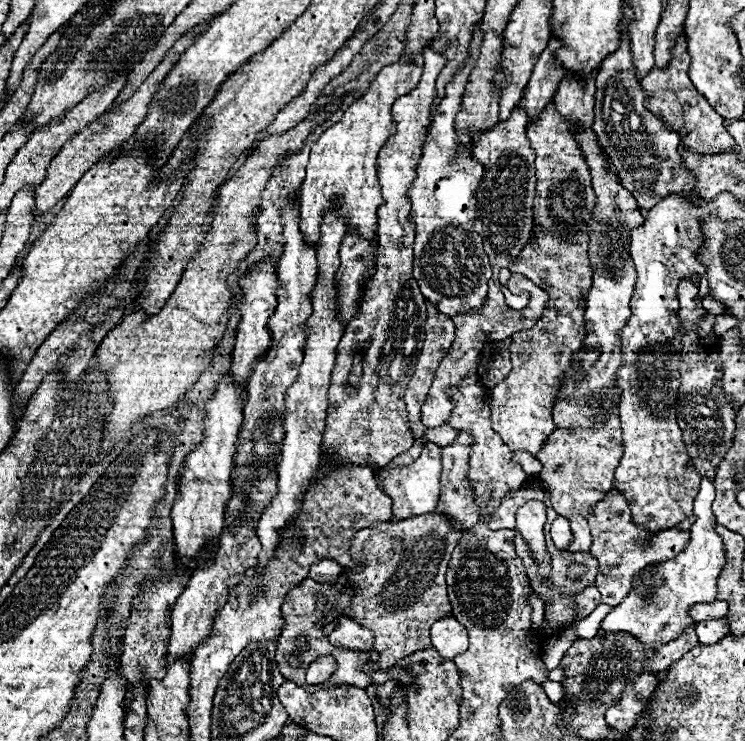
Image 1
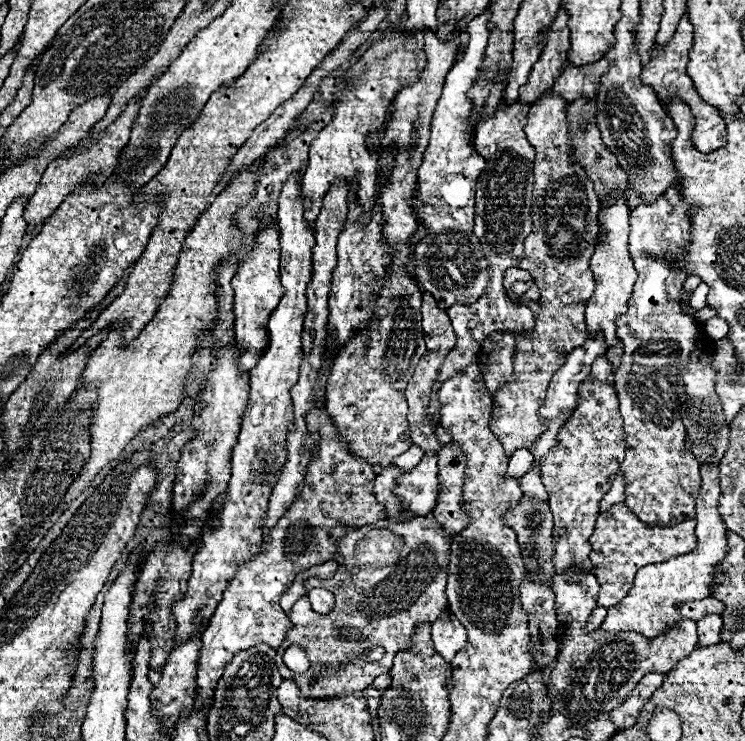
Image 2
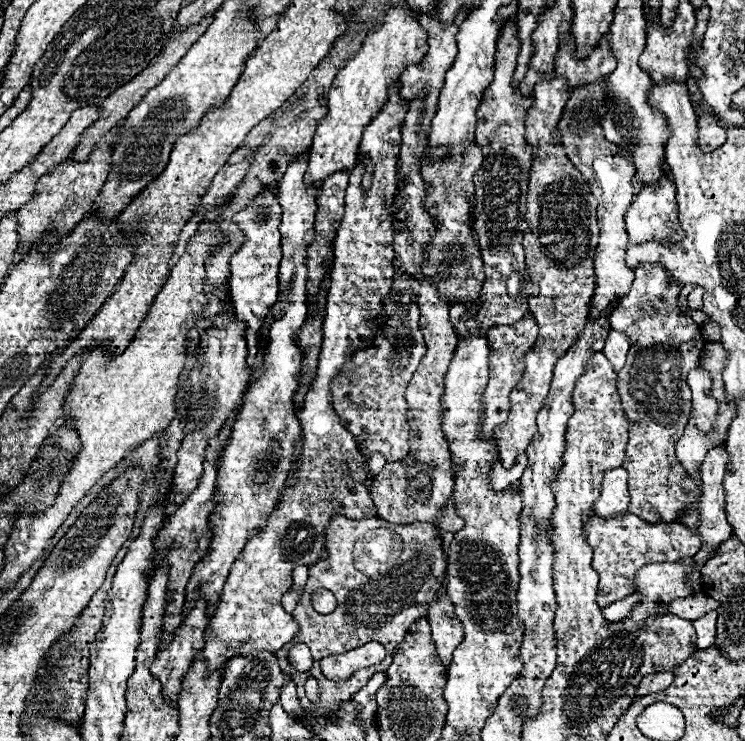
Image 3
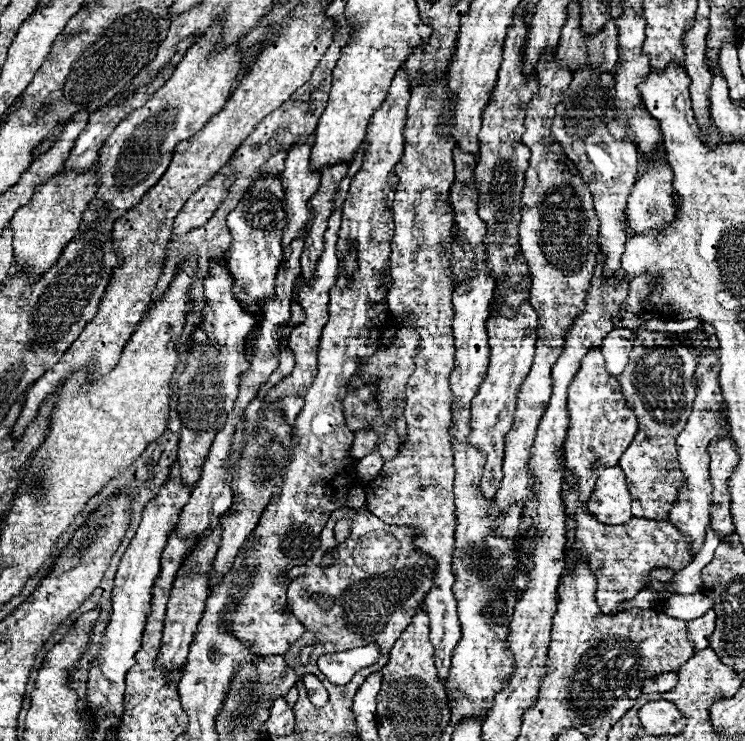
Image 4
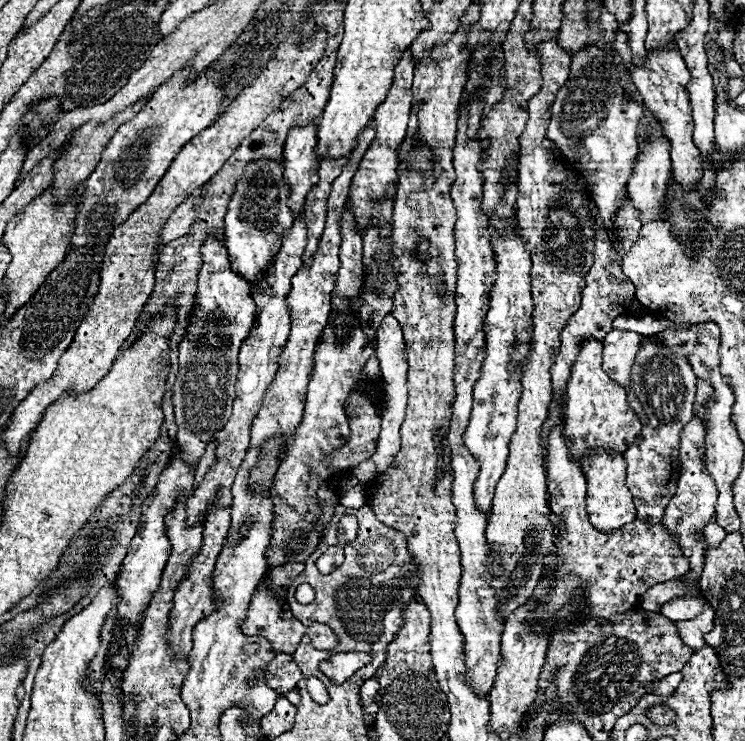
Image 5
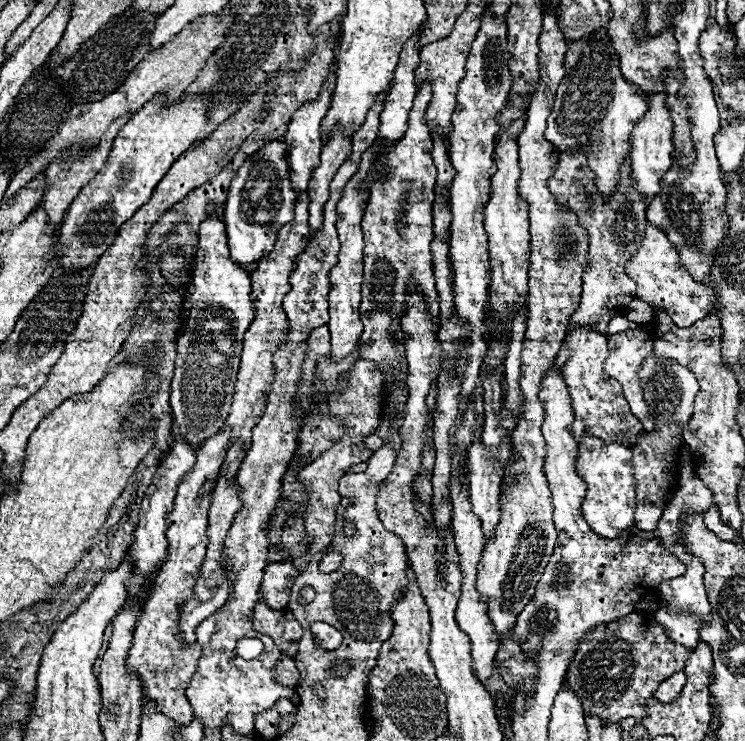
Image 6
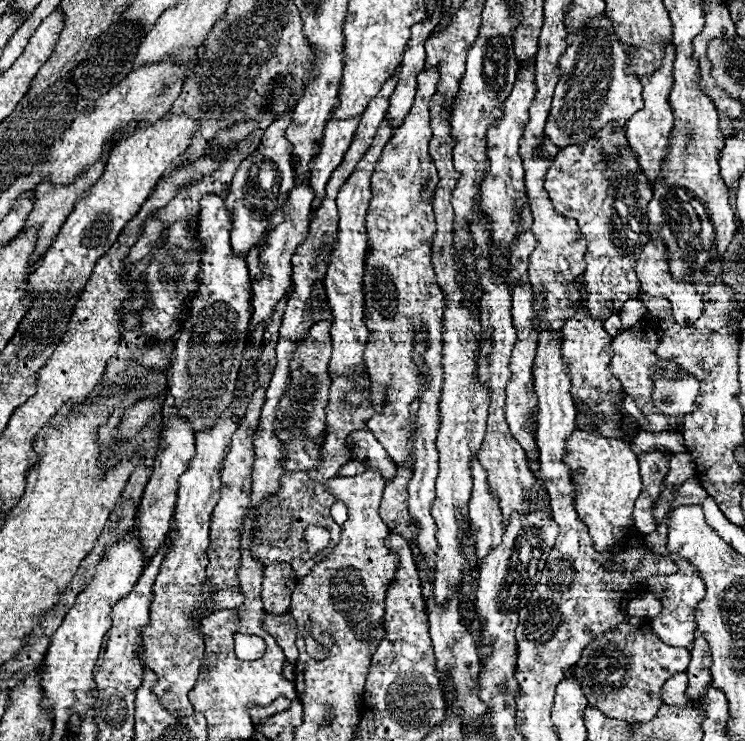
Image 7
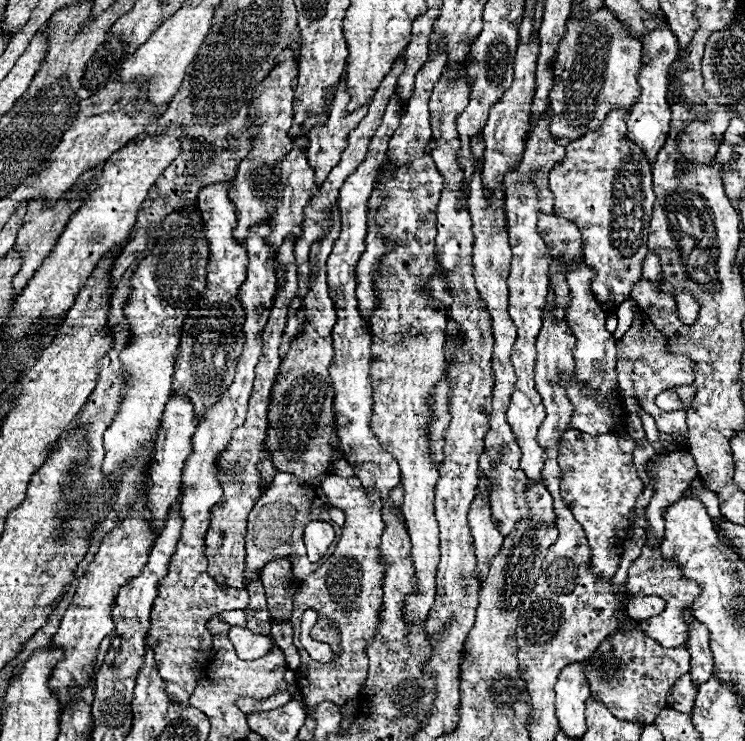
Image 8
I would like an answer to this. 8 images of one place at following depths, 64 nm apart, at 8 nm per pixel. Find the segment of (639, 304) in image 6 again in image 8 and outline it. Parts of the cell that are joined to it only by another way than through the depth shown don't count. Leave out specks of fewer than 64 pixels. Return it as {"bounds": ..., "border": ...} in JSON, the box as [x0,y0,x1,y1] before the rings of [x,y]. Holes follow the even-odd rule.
{"bounds":[614,300,636,340],"border":[[[626,300],[618,306],[616,316],[618,316],[618,330],[614,332],[614,336],[620,340],[624,336],[624,332],[632,326],[634,322],[634,314],[636,314],[636,302],[634,300]]]}

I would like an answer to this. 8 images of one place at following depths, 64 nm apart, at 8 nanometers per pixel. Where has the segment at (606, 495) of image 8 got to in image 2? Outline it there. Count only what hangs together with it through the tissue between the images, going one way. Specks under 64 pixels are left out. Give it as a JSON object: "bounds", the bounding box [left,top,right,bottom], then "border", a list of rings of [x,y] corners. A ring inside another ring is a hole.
{"bounds":[600,472,624,510],"border":[[[616,472],[614,476],[612,476],[612,486],[610,486],[610,490],[604,494],[604,498],[602,498],[602,502],[600,502],[600,510],[608,510],[612,504],[616,504],[616,502],[624,502],[624,482],[622,482],[622,474],[620,472]]]}

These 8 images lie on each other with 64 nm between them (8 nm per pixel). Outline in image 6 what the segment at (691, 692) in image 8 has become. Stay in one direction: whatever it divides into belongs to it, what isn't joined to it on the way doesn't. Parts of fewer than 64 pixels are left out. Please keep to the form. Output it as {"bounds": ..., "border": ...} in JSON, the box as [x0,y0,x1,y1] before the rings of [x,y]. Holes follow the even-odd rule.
{"bounds":[654,672,686,702],"border":[[[684,672],[672,674],[670,678],[666,678],[658,686],[658,690],[654,690],[654,698],[658,698],[660,702],[672,702],[672,700],[676,700],[678,694],[680,694],[680,690],[682,690],[682,686],[684,686],[684,682],[686,682]]]}

